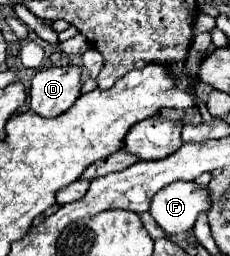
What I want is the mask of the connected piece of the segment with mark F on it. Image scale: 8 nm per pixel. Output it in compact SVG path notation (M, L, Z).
M176 181L160 189L152 197L150 215L152 219L168 233L186 233L194 227L196 217L204 211L210 211L210 197L206 187L200 189L196 183Z

